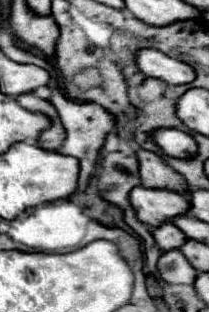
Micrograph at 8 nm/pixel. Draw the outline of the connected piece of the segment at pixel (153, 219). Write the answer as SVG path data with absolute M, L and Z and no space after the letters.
M134 186L128 194L128 200L136 210L138 220L148 226L168 222L172 216L188 212L188 196L174 190Z

